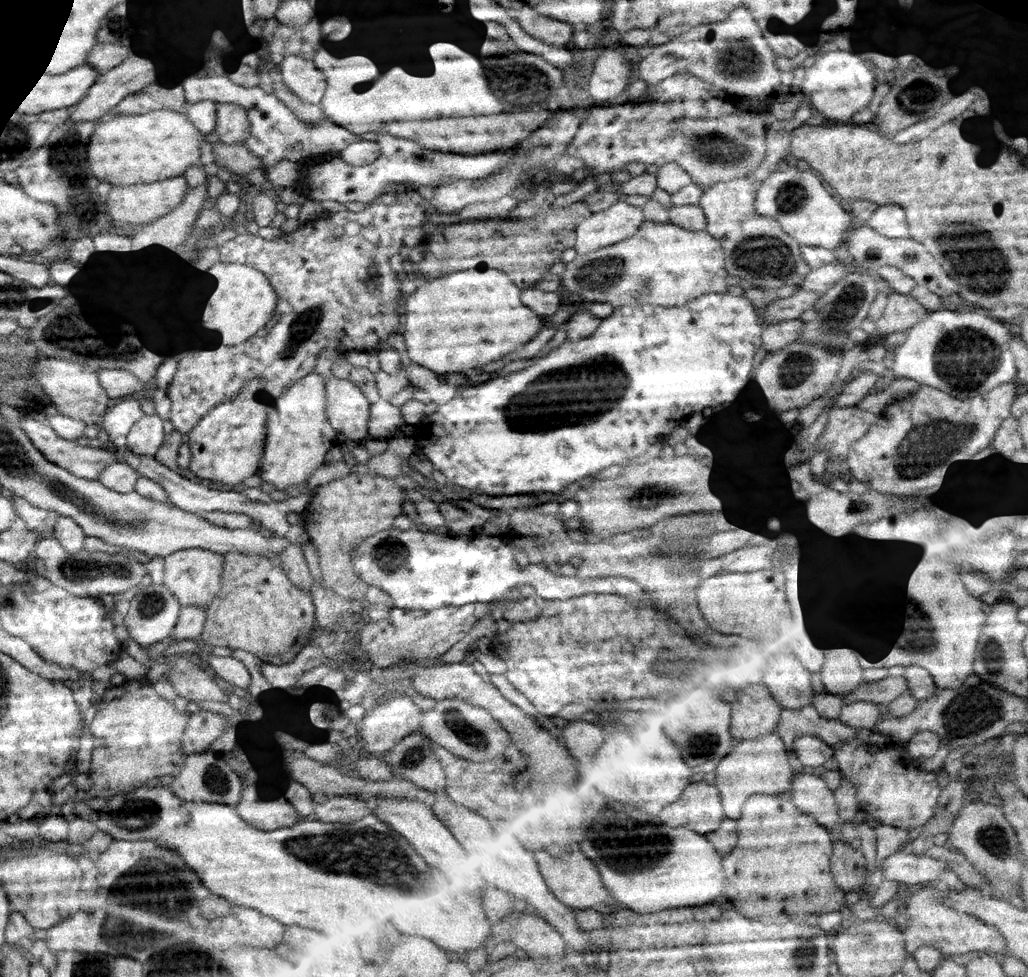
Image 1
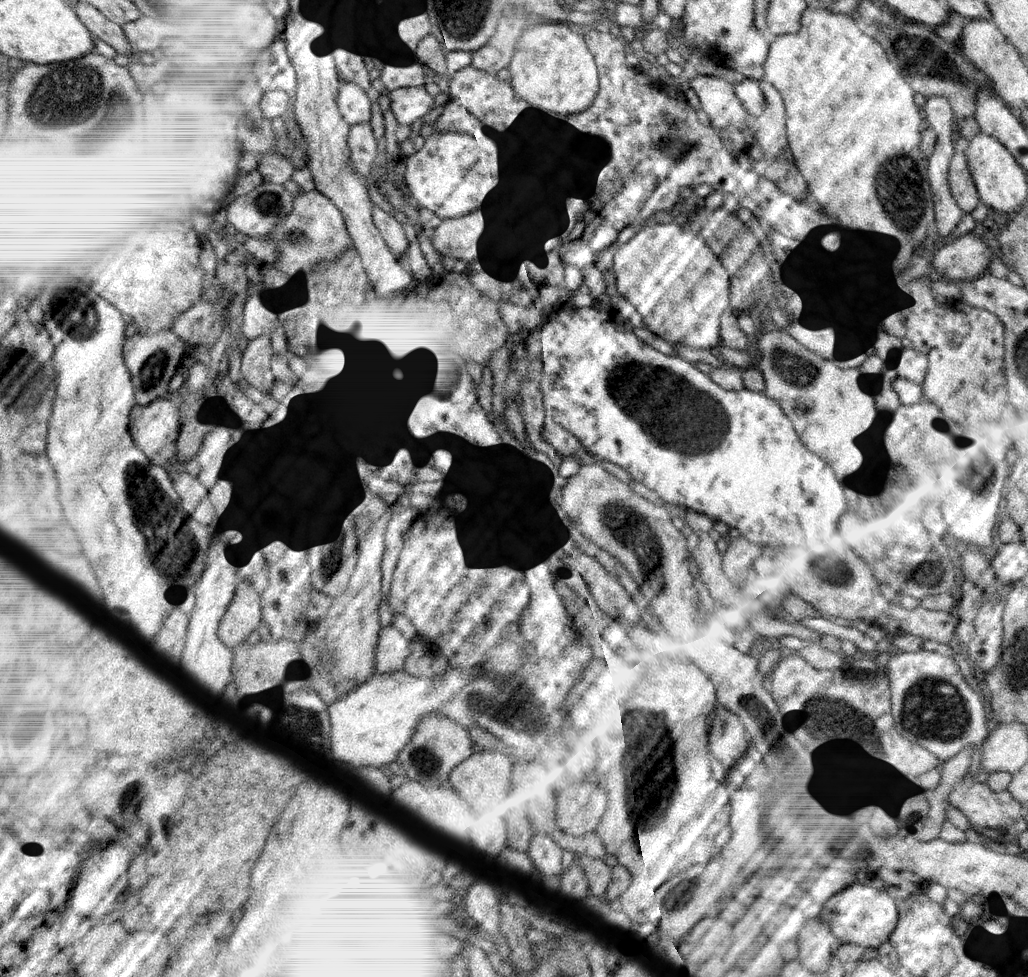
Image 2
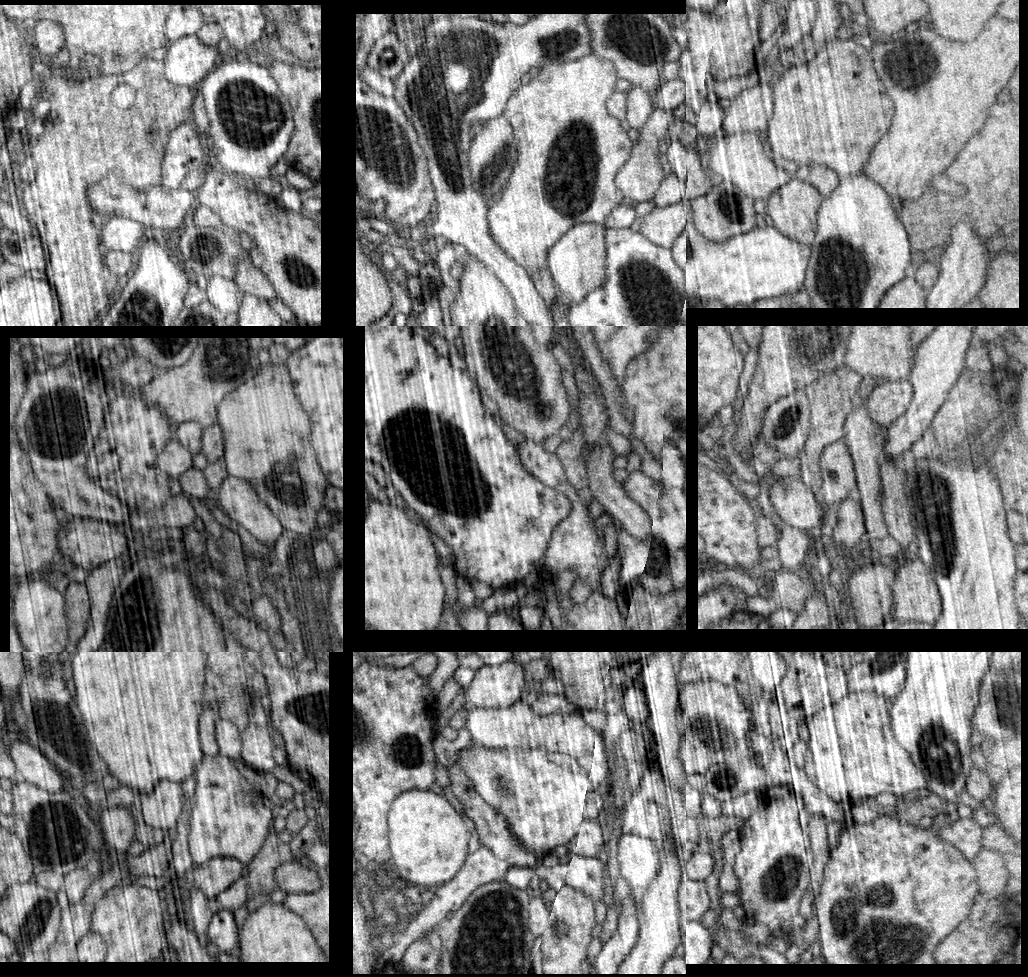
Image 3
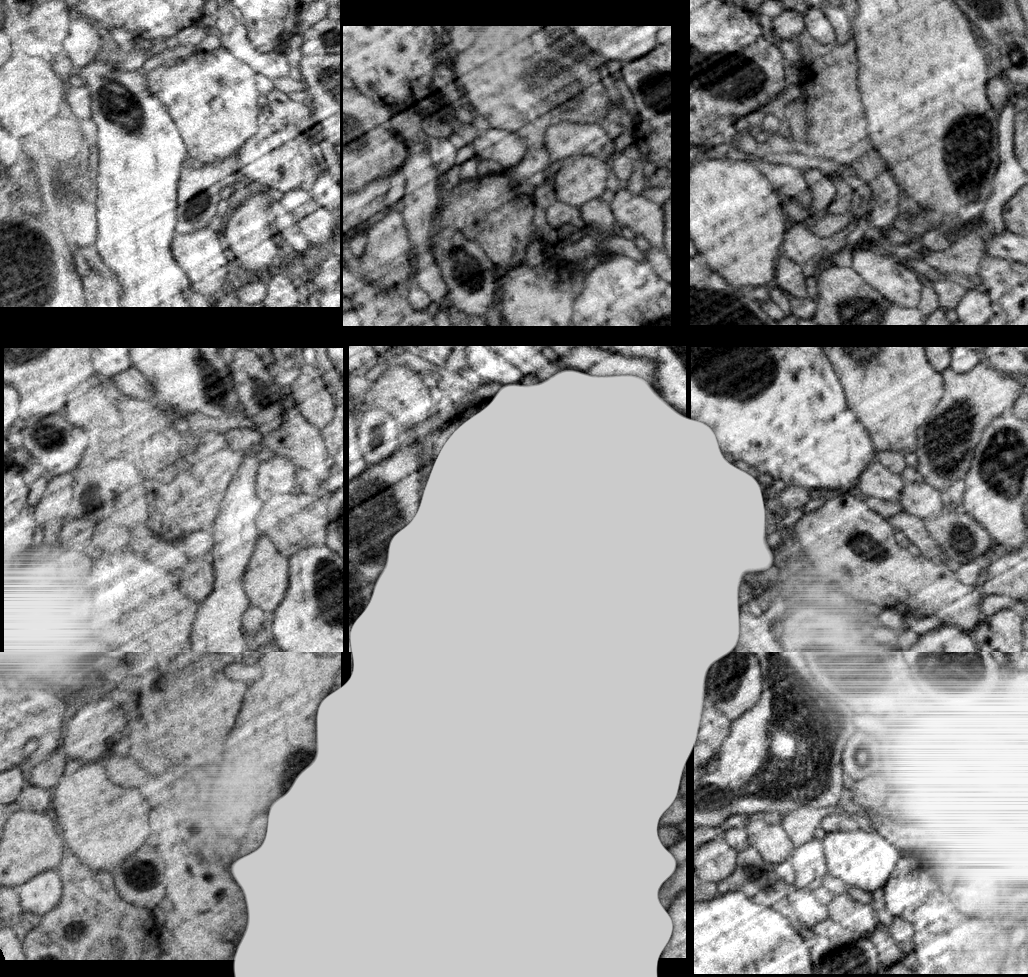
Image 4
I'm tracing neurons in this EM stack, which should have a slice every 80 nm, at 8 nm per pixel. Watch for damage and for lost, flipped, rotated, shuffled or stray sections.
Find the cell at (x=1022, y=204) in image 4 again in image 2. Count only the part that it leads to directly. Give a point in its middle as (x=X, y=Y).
(x=965, y=257)

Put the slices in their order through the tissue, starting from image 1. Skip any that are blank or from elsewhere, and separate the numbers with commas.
1, 2, 3, 4

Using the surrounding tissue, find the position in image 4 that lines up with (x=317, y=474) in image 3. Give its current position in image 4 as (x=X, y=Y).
(x=829, y=351)

